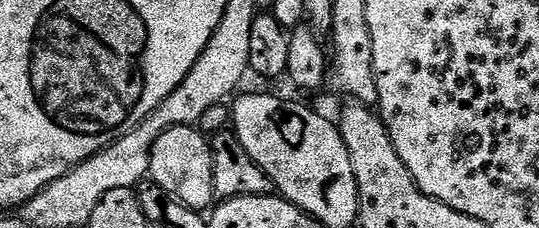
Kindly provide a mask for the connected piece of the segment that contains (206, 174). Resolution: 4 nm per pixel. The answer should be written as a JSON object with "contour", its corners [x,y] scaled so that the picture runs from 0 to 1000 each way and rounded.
{"contour":[[[353,548],[306,575],[280,649],[278,789],[353,917],[384,925],[401,895],[395,838],[395,680],[391,623],[367,561]]]}

